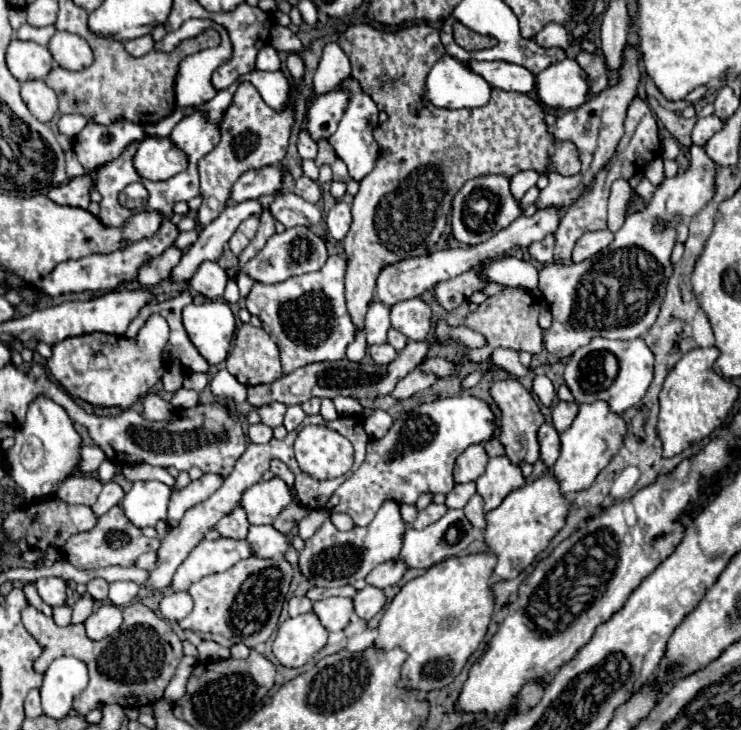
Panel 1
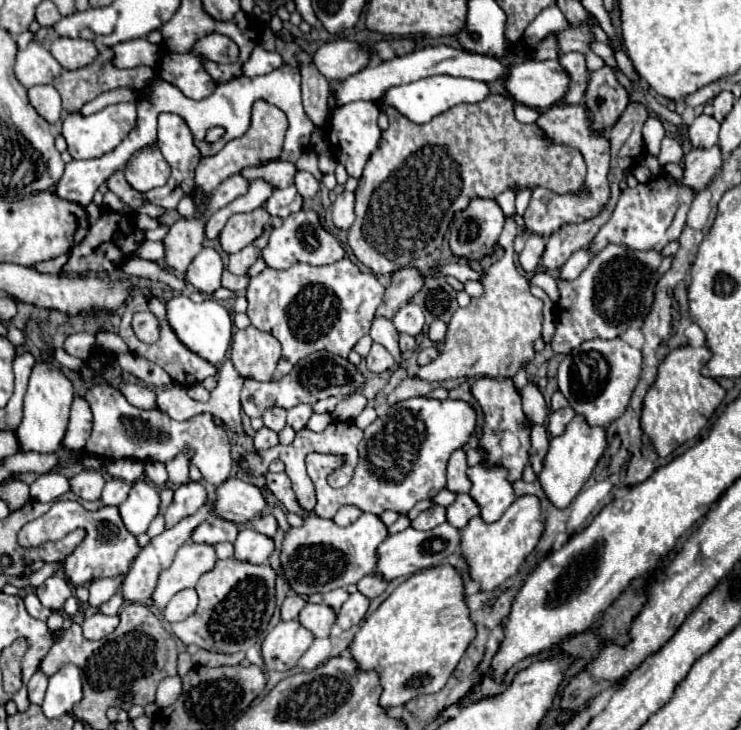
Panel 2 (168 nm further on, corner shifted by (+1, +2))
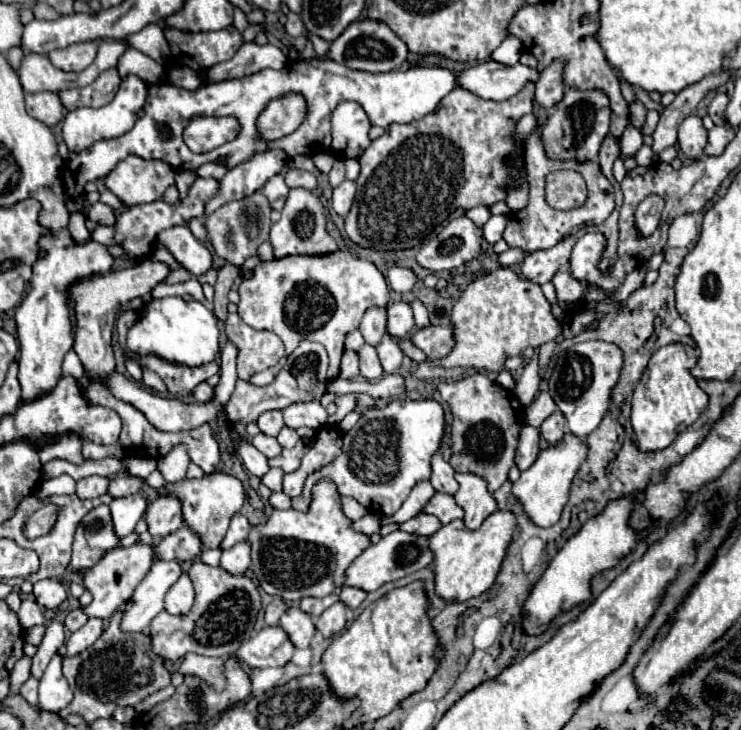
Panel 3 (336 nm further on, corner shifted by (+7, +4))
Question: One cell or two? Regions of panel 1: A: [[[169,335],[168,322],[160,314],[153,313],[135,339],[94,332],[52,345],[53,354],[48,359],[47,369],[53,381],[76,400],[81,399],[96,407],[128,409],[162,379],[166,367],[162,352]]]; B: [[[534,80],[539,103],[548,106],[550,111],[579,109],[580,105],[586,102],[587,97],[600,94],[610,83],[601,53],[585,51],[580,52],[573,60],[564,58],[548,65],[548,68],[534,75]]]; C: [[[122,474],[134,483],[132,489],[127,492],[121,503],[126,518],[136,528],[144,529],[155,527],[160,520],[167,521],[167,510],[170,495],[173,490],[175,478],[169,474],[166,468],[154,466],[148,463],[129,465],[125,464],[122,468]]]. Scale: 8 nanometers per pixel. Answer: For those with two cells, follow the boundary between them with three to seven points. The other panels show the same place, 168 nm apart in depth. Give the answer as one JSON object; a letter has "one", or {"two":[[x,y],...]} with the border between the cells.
{"A":"one","B":{"two":[[573,60],[584,73],[588,84],[587,93],[589,95]]},"C":{"two":[[133,482],[136,480],[156,480],[162,481],[170,487]]}}

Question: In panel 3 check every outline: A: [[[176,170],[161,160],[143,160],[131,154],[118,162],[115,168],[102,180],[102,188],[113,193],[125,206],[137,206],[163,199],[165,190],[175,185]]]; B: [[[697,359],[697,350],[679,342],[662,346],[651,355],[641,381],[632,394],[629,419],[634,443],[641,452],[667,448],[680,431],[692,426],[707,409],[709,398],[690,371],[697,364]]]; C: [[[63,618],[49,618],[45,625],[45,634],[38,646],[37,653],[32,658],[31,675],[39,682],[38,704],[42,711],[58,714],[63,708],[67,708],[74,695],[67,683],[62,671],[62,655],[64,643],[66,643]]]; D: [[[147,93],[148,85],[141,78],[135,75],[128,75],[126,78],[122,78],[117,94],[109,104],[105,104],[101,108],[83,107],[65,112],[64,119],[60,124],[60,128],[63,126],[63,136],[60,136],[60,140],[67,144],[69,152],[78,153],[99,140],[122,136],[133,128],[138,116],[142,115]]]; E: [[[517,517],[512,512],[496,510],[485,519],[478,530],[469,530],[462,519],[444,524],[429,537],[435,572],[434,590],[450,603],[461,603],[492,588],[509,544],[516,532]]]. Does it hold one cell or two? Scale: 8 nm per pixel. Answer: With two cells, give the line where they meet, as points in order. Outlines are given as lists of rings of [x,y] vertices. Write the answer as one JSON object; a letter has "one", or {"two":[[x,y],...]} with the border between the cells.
{"A":"one","B":"one","C":{"two":[[61,652],[58,652],[48,662],[38,681]]},"D":"one","E":"one"}

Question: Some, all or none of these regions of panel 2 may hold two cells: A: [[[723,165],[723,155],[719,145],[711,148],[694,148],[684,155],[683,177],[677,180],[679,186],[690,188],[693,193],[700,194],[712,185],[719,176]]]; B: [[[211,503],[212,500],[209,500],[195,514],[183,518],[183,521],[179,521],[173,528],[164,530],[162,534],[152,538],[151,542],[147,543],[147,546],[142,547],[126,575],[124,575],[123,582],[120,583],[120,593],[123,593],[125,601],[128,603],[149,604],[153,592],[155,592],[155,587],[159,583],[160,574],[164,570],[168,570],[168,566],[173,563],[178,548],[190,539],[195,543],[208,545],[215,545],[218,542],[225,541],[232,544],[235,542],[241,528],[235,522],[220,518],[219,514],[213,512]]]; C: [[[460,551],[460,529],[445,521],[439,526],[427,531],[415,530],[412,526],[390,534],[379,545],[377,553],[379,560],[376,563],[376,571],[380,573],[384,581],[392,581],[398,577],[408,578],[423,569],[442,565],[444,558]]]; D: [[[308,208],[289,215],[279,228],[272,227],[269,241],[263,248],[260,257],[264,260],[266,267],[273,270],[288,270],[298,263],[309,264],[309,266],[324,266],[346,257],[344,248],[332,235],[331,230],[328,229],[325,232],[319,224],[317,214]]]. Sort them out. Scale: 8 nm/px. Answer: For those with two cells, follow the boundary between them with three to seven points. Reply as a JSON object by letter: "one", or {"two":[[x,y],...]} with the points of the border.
{"A":"one","B":{"two":[[213,512],[192,531],[191,538]]},"C":"one","D":"one"}

